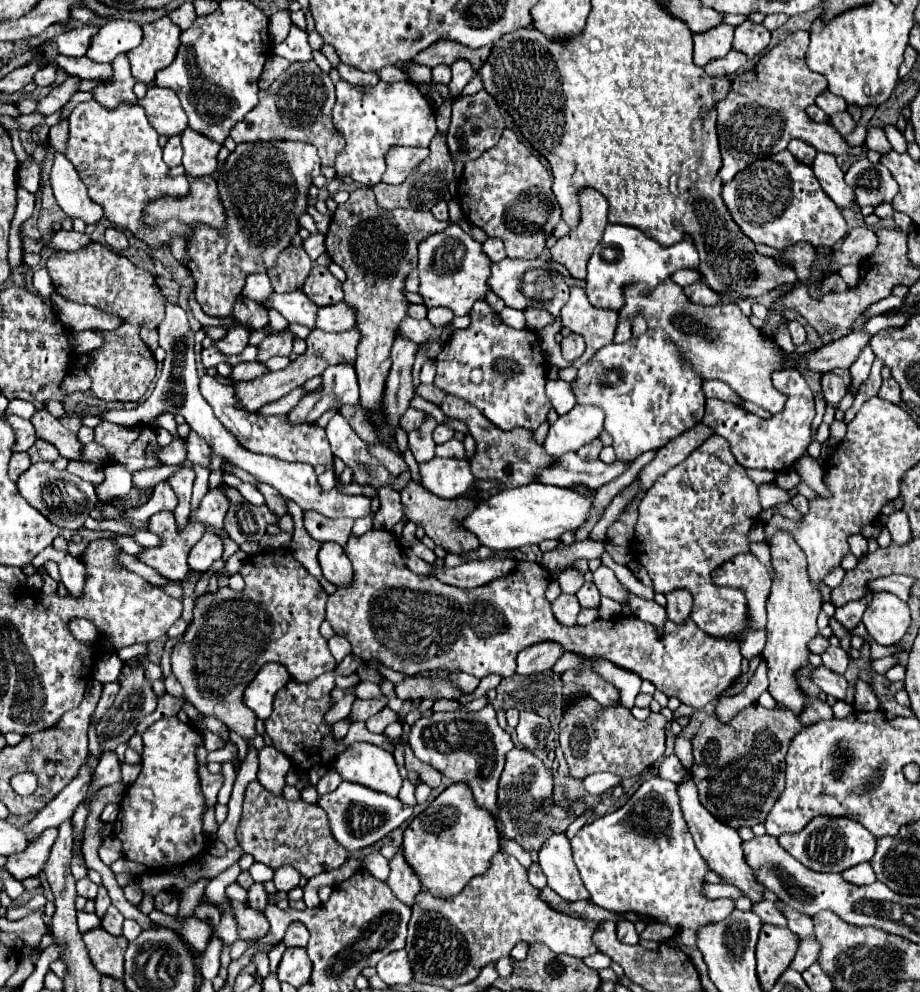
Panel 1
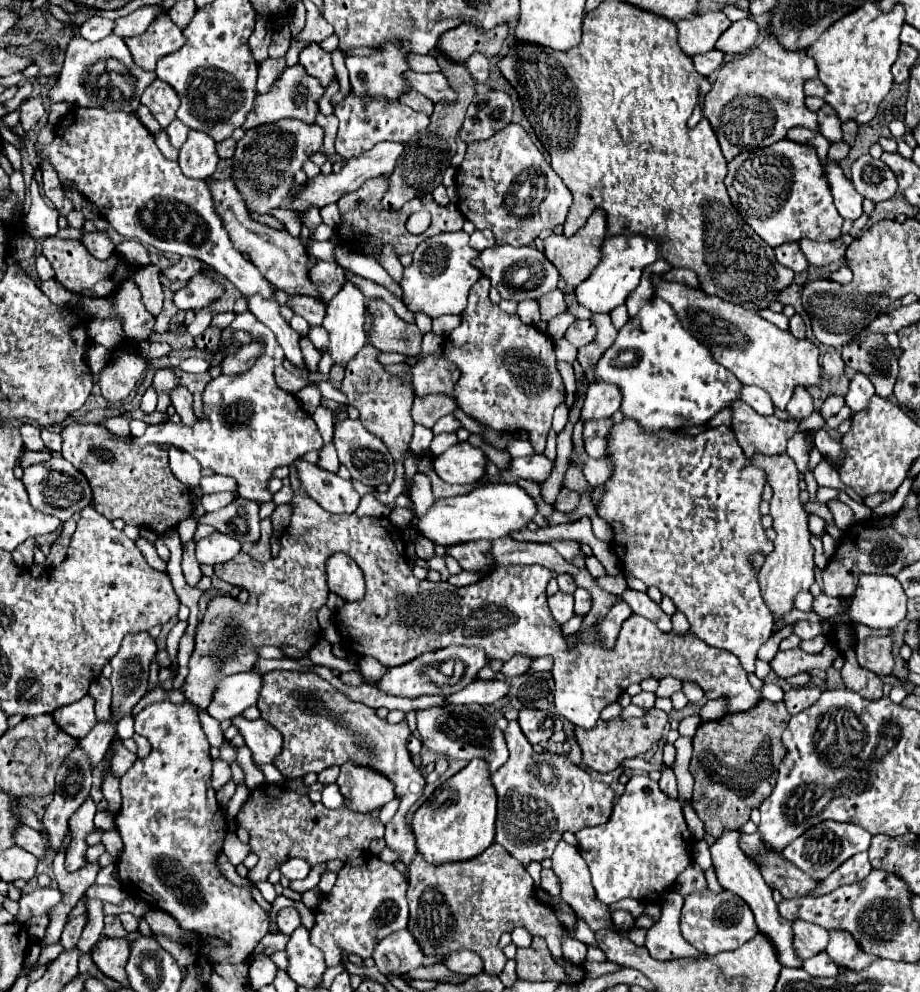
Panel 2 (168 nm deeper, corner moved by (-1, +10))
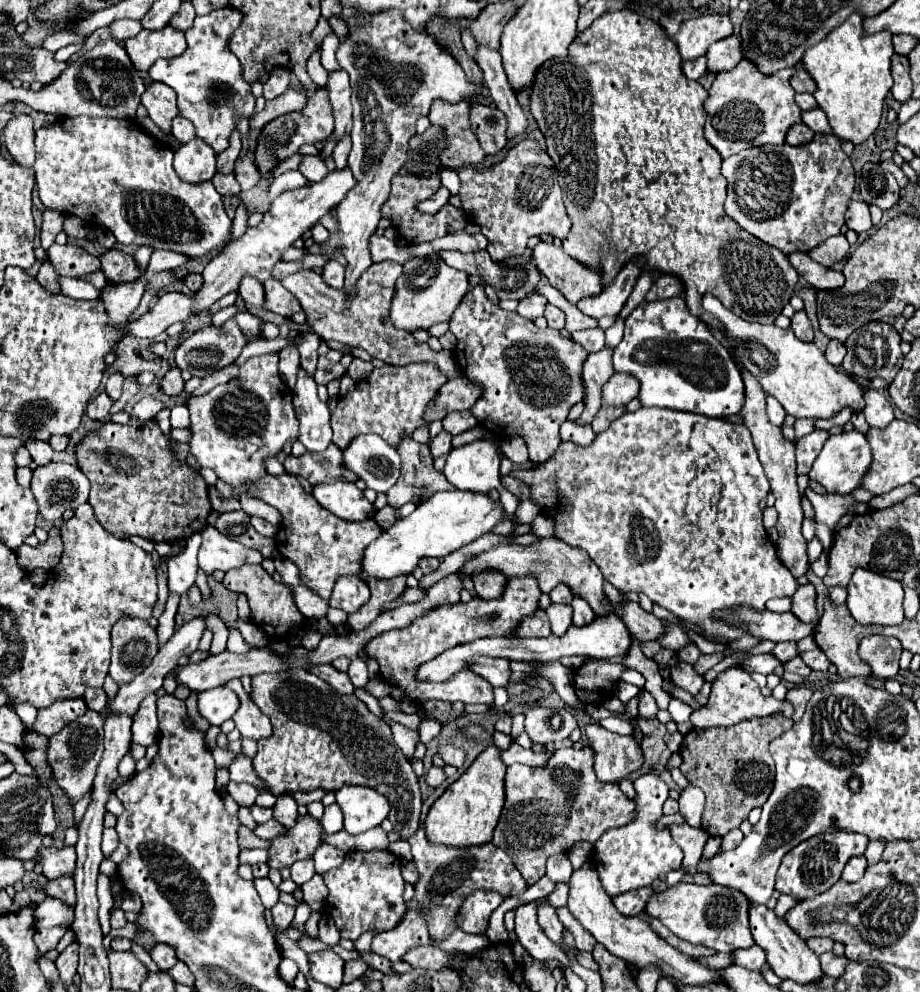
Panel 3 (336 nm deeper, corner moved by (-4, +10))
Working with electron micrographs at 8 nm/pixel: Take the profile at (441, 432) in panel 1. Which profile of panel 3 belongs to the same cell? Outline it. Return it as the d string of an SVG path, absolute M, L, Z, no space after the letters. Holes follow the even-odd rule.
M470 410L452 412L442 422L444 422L444 430L448 430L450 434L462 434L462 432L466 432L466 430L470 430L470 428L474 428L478 424Z

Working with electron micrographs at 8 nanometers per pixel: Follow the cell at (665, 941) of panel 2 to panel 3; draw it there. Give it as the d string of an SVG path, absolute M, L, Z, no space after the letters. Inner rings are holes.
M756 944L748 950L734 950L732 956L734 956L734 964L742 964L748 968L762 968L766 964L766 954Z

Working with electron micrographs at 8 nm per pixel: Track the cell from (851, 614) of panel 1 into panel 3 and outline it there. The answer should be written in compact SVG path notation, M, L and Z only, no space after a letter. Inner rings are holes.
M812 584L798 586L796 594L792 596L790 612L802 622L816 620L816 592L814 592Z

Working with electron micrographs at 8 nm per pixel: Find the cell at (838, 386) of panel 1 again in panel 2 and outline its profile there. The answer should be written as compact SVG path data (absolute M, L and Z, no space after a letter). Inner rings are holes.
M831 350L823 356L821 360L821 366L823 366L823 372L827 378L837 378L843 374L843 368L845 368L845 362L839 354L839 350Z

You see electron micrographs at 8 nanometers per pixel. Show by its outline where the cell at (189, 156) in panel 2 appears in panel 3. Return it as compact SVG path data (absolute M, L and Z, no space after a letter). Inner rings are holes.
M194 138L174 152L174 170L190 184L212 180L216 174L216 154L206 142Z

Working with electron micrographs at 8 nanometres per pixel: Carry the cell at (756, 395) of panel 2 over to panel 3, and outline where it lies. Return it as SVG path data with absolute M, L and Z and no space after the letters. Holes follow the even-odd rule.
M768 396L766 398L768 400L768 418L770 418L770 422L774 424L774 426L782 426L784 424L784 418L786 418L786 412L784 412L784 408L780 406L780 402L776 400L776 398L772 398L772 396Z

